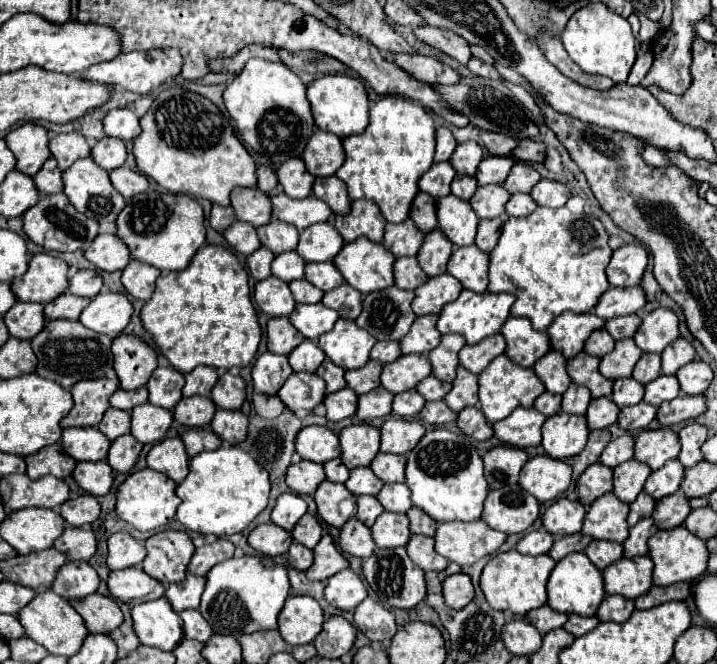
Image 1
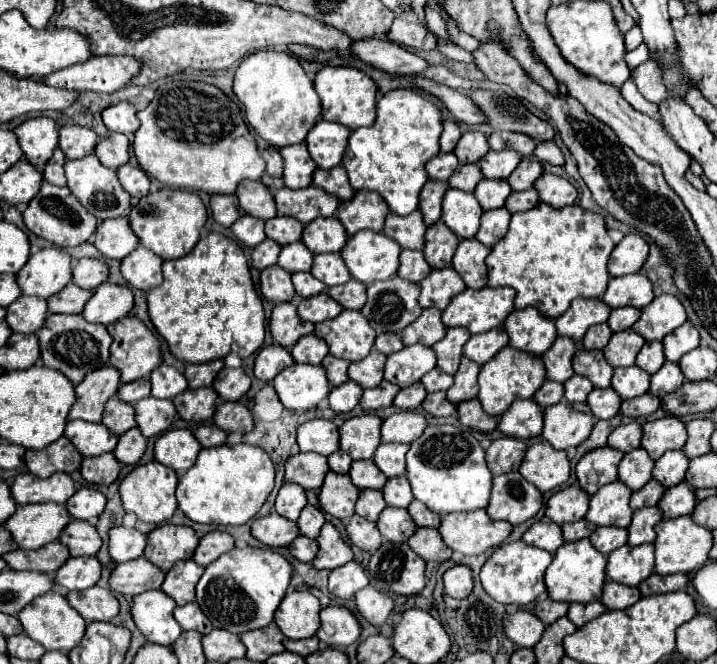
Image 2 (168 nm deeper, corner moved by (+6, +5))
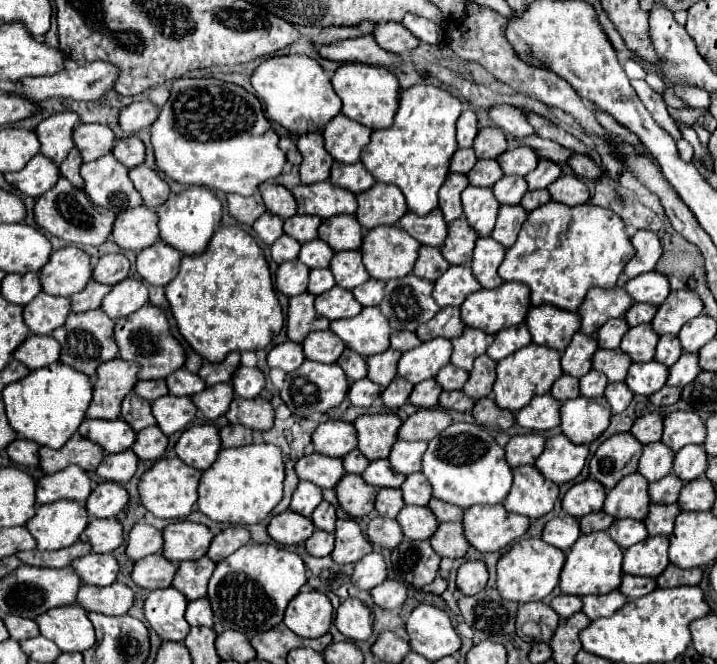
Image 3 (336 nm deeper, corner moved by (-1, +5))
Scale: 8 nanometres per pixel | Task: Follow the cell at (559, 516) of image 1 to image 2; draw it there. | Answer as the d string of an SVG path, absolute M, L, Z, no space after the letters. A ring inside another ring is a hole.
M566 486L550 496L546 516L556 524L566 524L584 518L588 508L590 496L580 486Z

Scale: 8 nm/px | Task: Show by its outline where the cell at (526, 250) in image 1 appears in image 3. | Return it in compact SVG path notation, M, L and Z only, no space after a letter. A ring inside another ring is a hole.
M557 202L529 212L517 242L507 250L499 266L499 276L505 282L521 282L531 290L531 306L551 304L567 312L577 312L589 288L613 288L625 264L635 254L623 220L607 208L569 207ZM543 228L551 238L543 238ZM567 230L567 234L563 234ZM561 236L561 240L559 240Z

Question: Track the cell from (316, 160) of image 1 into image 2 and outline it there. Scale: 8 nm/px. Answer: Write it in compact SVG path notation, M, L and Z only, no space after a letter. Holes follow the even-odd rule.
M328 120L316 122L316 126L306 136L306 144L318 168L330 170L342 162L348 136L350 130L346 126L340 126L338 122L328 122Z

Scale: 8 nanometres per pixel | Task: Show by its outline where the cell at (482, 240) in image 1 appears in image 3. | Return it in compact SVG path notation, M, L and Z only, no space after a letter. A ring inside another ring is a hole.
M501 206L491 238L503 244L505 248L511 248L517 240L517 234L525 218L527 218L527 210L523 210L521 206Z

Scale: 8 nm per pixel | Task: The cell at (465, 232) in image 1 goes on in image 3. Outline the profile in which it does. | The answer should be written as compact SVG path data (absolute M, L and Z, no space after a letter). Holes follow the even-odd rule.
M467 186L461 194L461 204L463 204L463 216L467 218L469 226L479 236L489 236L495 226L499 210L499 202L493 196L493 192L489 188Z

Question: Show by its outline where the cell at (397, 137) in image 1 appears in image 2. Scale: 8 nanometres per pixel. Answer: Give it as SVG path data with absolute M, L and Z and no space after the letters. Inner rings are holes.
M412 88L386 92L378 100L378 116L374 126L358 128L350 134L344 154L344 168L354 190L374 190L398 216L406 216L418 208L418 196L428 182L424 164L440 152L442 112Z

